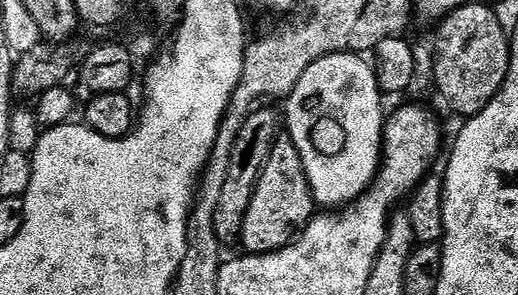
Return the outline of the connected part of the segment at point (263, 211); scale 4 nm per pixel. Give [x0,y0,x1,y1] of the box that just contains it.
[242,135,314,253]

